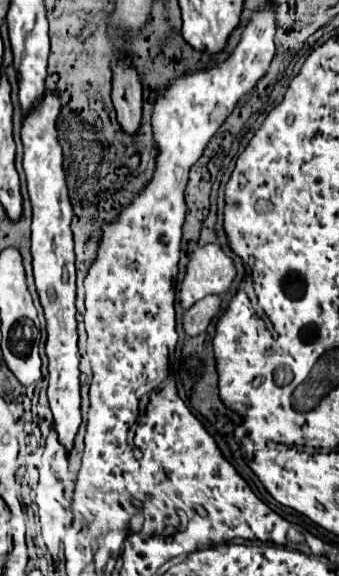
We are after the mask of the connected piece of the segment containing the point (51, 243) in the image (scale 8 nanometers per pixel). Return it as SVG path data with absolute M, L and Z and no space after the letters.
M46 92L42 104L24 118L22 144L24 144L24 172L28 182L28 194L32 200L32 266L36 278L36 290L46 316L46 356L48 356L48 400L54 414L54 430L66 452L74 446L74 436L82 422L80 402L80 370L78 370L78 334L76 334L76 268L74 268L74 244L70 232L72 204L68 198L66 178L62 170L62 150L56 140L56 116L60 112L60 100Z

